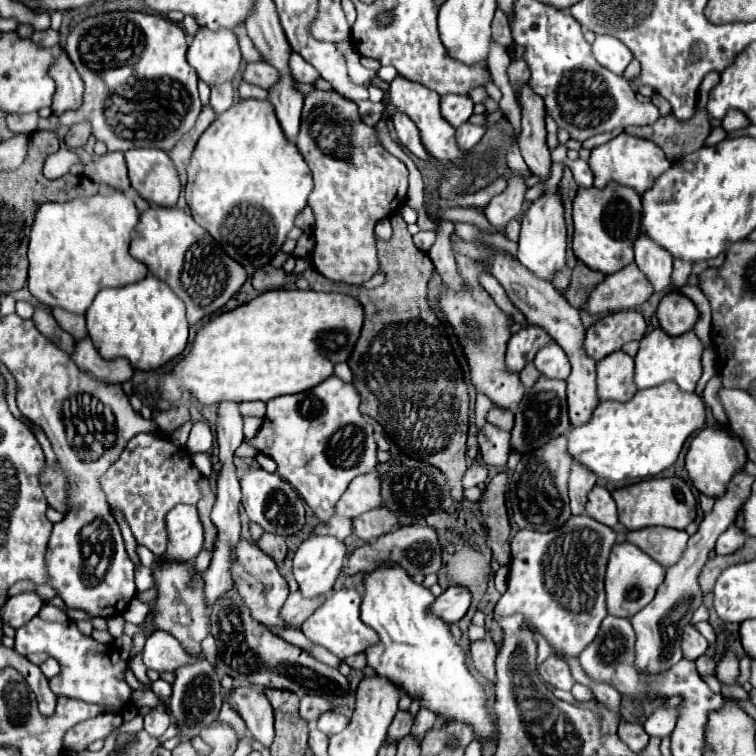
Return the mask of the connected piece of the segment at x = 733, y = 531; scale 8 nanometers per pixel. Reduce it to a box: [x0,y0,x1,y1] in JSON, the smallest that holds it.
[715,524,747,554]

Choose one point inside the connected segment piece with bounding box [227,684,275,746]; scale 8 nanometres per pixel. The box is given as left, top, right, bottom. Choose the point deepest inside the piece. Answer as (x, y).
(249, 701)

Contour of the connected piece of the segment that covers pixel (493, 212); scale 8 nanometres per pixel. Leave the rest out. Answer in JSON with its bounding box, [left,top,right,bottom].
[485,180,525,228]

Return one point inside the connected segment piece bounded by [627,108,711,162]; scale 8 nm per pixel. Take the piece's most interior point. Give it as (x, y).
(675, 140)

